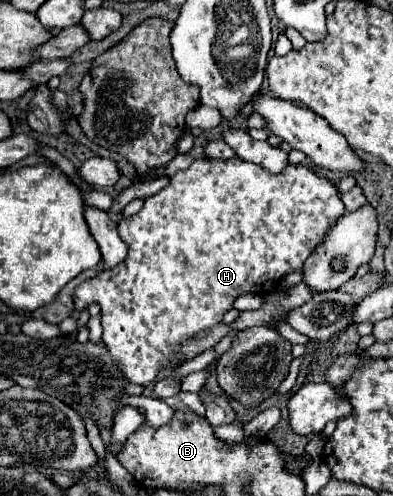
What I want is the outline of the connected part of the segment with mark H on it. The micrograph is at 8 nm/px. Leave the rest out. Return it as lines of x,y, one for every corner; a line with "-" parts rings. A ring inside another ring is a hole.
237,156
229,158
229,160
213,160
213,158
201,158
195,160
187,170
177,172
171,176
167,188
159,190
157,194
145,198
143,208
125,220
119,220
119,236
121,240
129,246
129,254
125,258
125,262
117,264
111,270
105,270
89,280
85,280
77,290
75,290
75,310
83,310
87,308
91,302
99,302
101,306
101,326
103,326
103,342
109,350
109,354
117,360
121,372
127,376
129,382
139,384
139,386
147,386
153,382
153,378
157,376
157,372
165,370
165,368
177,368
177,352
179,346
193,338
195,334
199,334
201,330
209,330
215,324
219,324
223,320
223,314
227,310
233,308
233,300
239,294
245,292
271,292
271,286
275,286
285,274
301,270
305,258
325,240
327,230
341,218
343,214
343,202
341,202
341,194
337,192
337,188
325,180
315,176
309,168
305,166
293,166
289,164
285,172
281,174
269,174
267,170
261,170
261,166
253,166
251,162
245,162

